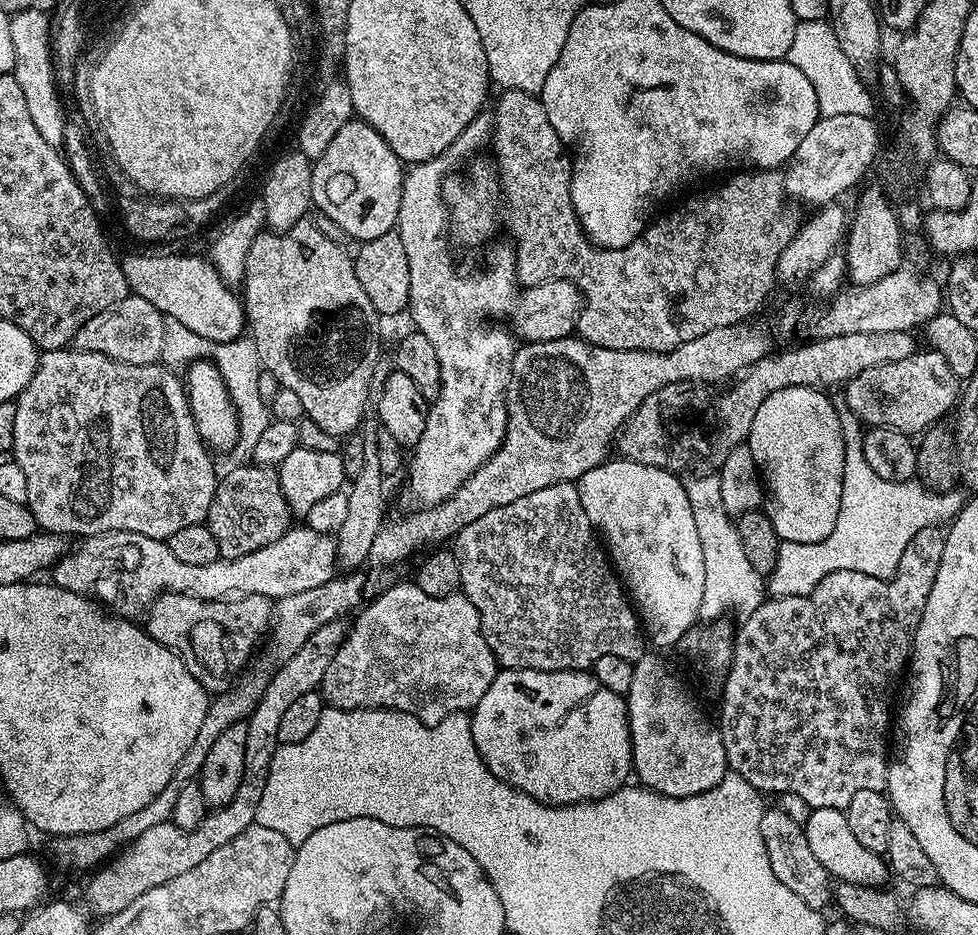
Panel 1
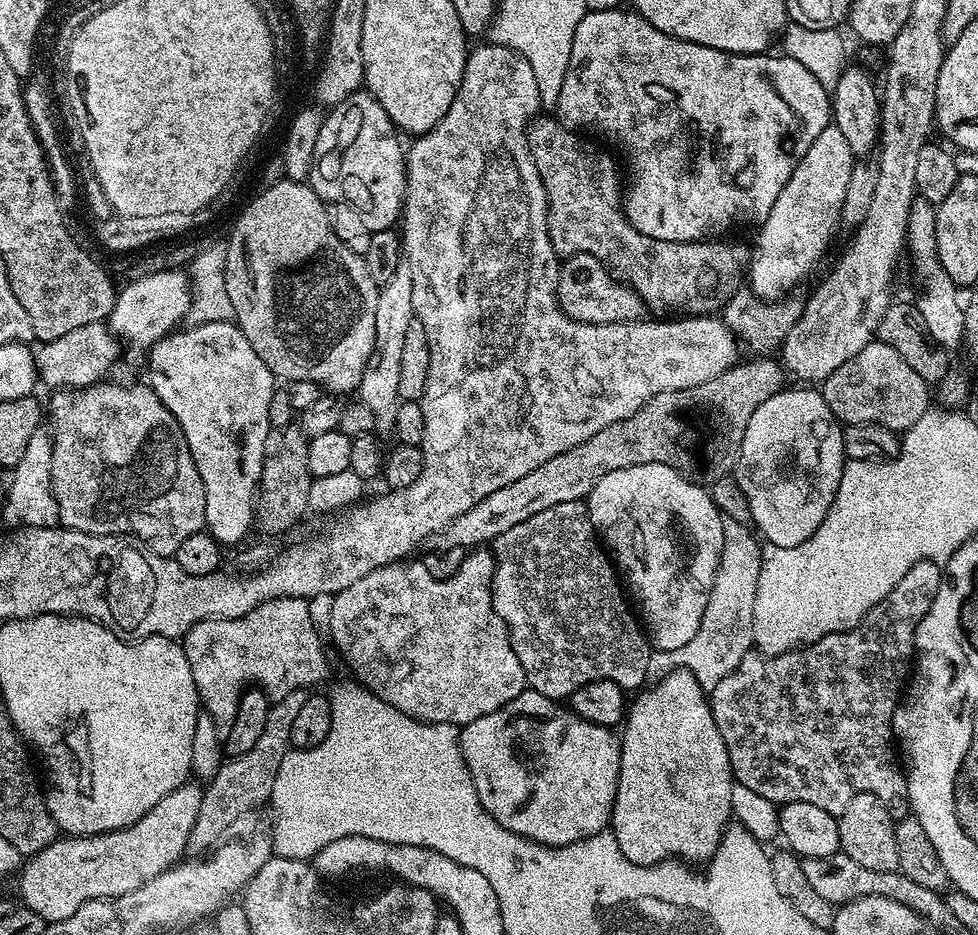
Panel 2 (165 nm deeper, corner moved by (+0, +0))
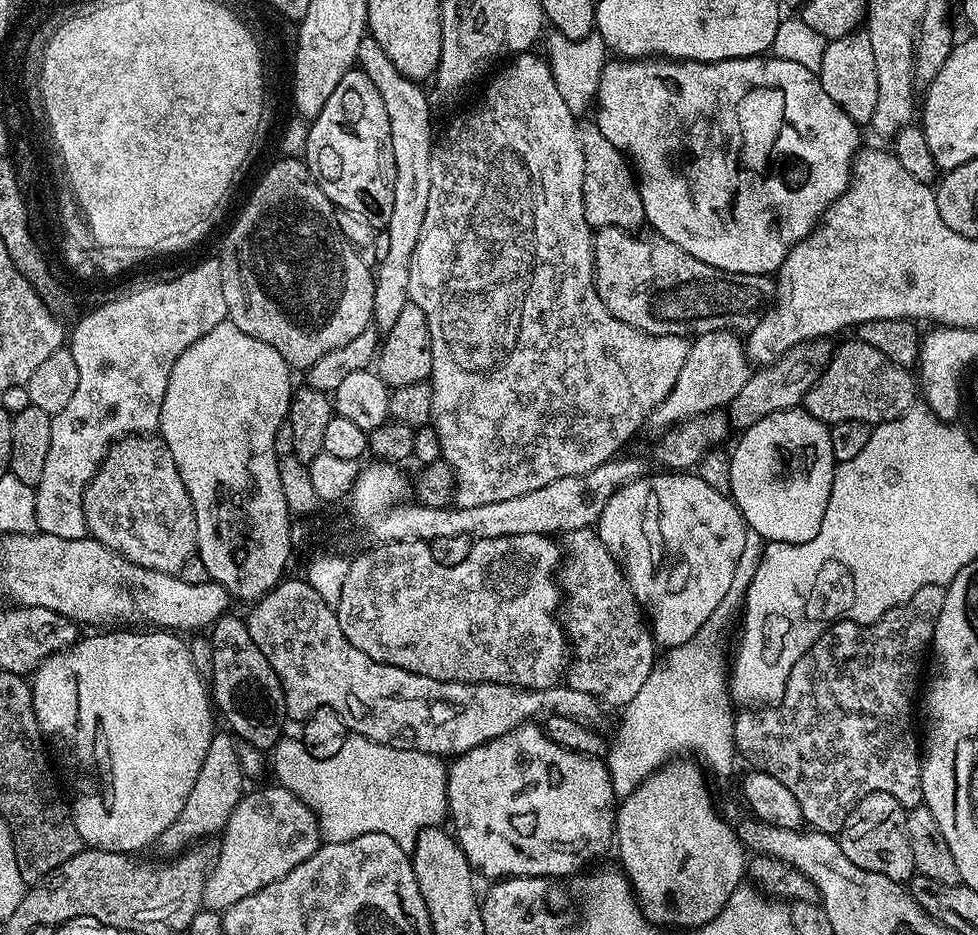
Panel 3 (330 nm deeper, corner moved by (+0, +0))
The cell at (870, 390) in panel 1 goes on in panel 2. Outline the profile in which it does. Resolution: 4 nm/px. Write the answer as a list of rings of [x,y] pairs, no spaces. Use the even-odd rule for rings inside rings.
[[[877,339],[862,346],[850,362],[842,362],[834,374],[827,376],[822,381],[822,391],[825,402],[841,425],[881,424],[897,434],[907,432],[930,407],[930,385],[911,366],[902,362],[894,346],[886,346]]]

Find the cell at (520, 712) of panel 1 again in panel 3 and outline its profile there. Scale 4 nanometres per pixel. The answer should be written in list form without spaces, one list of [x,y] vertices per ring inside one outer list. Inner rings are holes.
[[[539,723],[519,724],[490,742],[474,746],[474,750],[466,750],[451,761],[447,773],[450,828],[473,873],[491,878],[568,876],[587,869],[591,860],[613,847],[616,808],[605,761],[558,746]]]

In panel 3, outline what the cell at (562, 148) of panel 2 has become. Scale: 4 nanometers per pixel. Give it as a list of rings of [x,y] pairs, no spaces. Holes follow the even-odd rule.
[[[588,118],[588,121],[581,123],[578,128],[580,138],[580,150],[584,155],[584,181],[582,182],[582,198],[584,199],[584,214],[586,222],[594,230],[598,228],[623,228],[625,230],[639,229],[639,224],[645,223],[644,207],[640,201],[640,190],[638,181],[630,167],[629,161],[623,152],[619,152],[602,134],[602,130],[596,125],[595,119]]]

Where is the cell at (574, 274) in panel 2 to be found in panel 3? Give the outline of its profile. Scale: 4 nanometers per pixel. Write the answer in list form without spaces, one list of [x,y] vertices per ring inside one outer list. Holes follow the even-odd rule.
[[[598,228],[592,237],[596,289],[606,310],[610,310],[614,318],[651,336],[695,338],[707,332],[747,334],[752,331],[774,292],[769,277],[723,272],[714,266],[706,266],[706,262],[686,254],[686,250],[674,246],[674,242],[666,238],[648,234],[643,240],[636,235],[640,234],[623,228]]]

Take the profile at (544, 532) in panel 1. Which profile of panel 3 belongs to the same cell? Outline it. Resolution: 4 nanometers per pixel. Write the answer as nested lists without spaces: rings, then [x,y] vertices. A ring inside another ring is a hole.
[[[583,528],[567,533],[563,537],[562,548],[566,553],[558,568],[558,576],[562,581],[562,627],[574,649],[574,659],[566,668],[567,687],[582,690],[582,694],[590,694],[604,706],[628,704],[645,685],[646,678],[649,678],[658,660],[658,645],[652,639],[646,617],[632,587],[628,585],[628,579],[624,577],[624,571],[606,550],[599,531]]]

